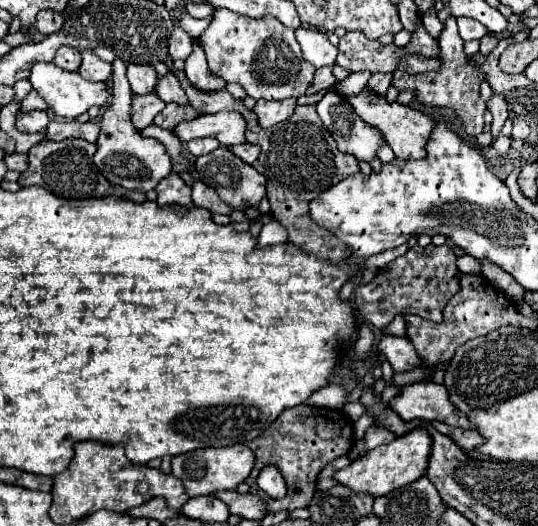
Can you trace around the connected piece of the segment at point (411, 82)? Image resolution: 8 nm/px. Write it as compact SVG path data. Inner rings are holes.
M448 17L447 22L439 36L440 61L439 70L427 72L427 74L407 74L401 70L393 72L393 86L401 92L401 90L415 90L417 98L423 104L431 104L431 106L445 106L455 110L455 114L461 118L465 130L469 136L479 136L483 132L485 120L483 114L487 110L485 102L479 96L479 84L483 82L481 70L477 66L471 66L469 56L463 52L463 40L457 32L457 22L455 17Z

